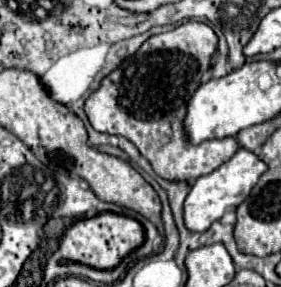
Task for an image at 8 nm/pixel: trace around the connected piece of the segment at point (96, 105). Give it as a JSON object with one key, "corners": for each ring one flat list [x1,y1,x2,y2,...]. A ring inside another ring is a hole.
{"corners":[[188,20,180,24,178,28,170,32,162,32,156,36,150,36,134,56,126,58,116,70,112,70,108,76,102,78,100,88,94,90,88,100,84,102,84,112,98,132,106,134,118,134,128,140,132,140,142,156,152,164,154,172,170,182,188,182,192,178,204,176,206,172,212,172,218,168,218,164,224,164,234,156,234,152,240,148,236,138,222,138,222,140,212,140,212,142,202,142,198,146,188,144,184,140,184,114,186,114,186,104,190,96,196,92,200,78,208,72,210,68,210,58,216,52,216,34,208,24]]}

